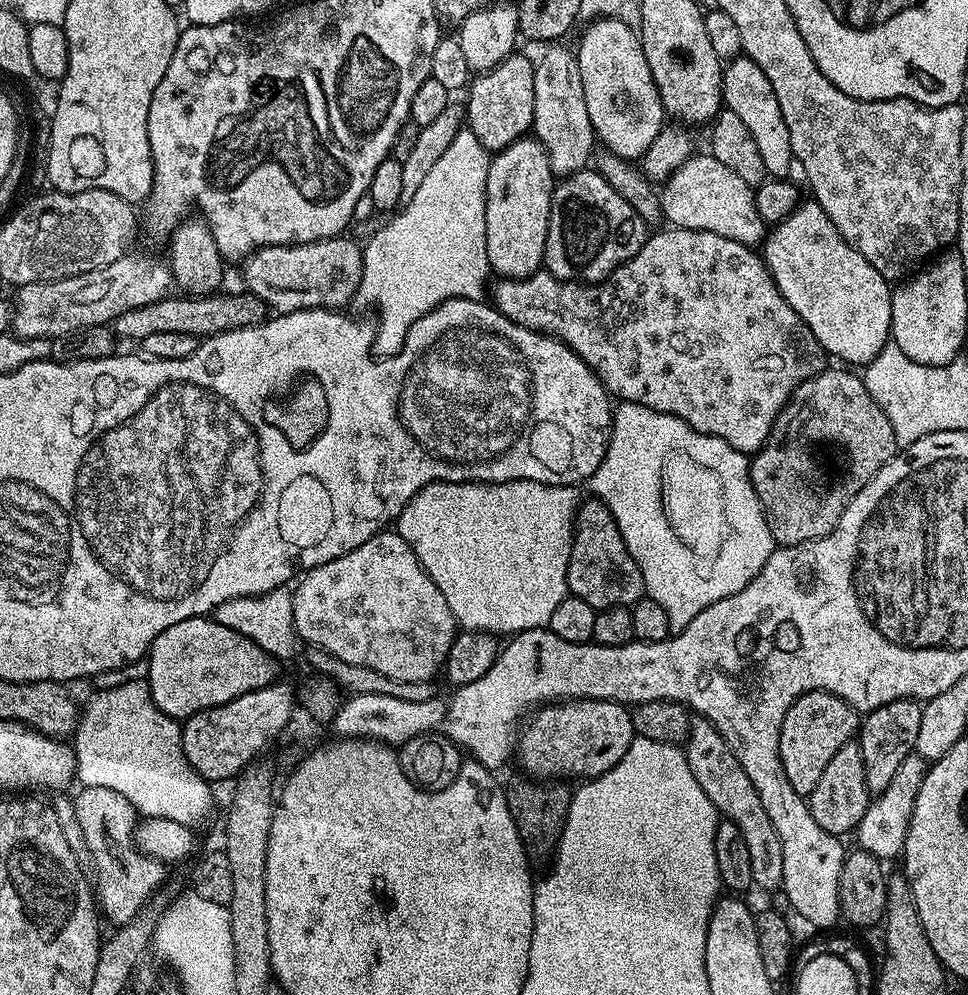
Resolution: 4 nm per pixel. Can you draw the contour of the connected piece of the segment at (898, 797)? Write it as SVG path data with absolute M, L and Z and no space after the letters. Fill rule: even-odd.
M910 755L898 766L890 786L882 790L869 803L866 814L860 819L860 827L855 829L854 836L860 839L859 847L881 862L888 862L891 856L899 857L904 851L906 834L910 826L910 818L914 810L914 802L918 798L918 790L924 781L926 762L918 755Z

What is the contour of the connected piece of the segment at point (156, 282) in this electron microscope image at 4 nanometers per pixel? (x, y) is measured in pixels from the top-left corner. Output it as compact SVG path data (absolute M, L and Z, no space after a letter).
M126 254L118 262L110 262L110 266L102 266L98 270L90 270L86 274L78 274L61 280L47 280L37 284L21 284L14 300L11 331L25 340L51 341L57 336L65 336L77 332L80 328L89 328L99 324L111 325L119 316L134 308L141 308L165 299L173 291L172 270L167 263L146 260L142 256Z

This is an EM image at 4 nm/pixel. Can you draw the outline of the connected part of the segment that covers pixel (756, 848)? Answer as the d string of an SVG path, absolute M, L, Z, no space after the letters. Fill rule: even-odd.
M696 718L691 721L686 741L688 765L698 778L698 786L706 790L706 798L723 819L734 822L738 830L742 830L742 838L746 838L746 850L750 850L750 874L752 883L758 889L776 890L783 885L782 874L782 842L778 838L778 830L774 830L774 822L766 814L762 801L758 798L758 790L754 790L754 782L746 778L746 770L738 762L738 758L730 750L722 734L708 719Z

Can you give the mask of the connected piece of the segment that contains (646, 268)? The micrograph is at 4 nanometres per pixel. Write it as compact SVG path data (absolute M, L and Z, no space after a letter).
M665 227L665 232L656 232L647 237L644 245L634 254L634 258L626 264L619 264L616 271L611 272L608 279L599 286L589 286L584 282L573 282L570 280L558 280L554 274L547 270L535 272L524 280L499 281L496 288L496 300L494 307L501 312L510 322L521 324L529 328L531 332L541 331L546 336L555 336L572 349L582 362L594 373L603 383L605 388L617 401L629 404L641 404L647 408L653 408L659 412L670 412L673 416L682 418L691 428L702 434L710 434L722 438L730 446L734 446L739 452L755 454L760 447L768 440L776 416L783 410L792 392L802 382L806 382L811 376L825 371L826 353L824 347L814 338L810 326L806 326L804 319L798 315L782 298L770 270L764 264L764 257L759 251L753 250L749 245L739 244L730 238L722 238L722 234L710 234L699 232L689 228Z

